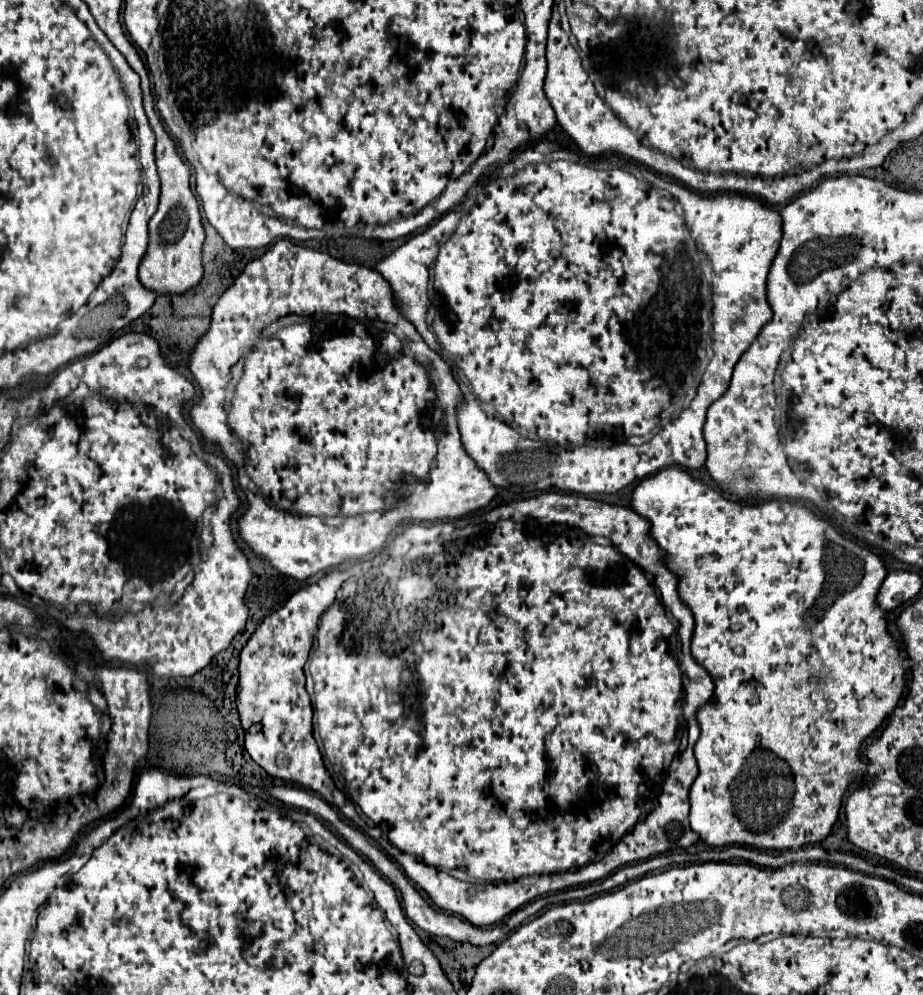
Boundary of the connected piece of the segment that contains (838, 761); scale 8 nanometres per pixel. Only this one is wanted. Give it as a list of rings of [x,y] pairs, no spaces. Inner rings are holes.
[[[669,466],[661,472],[647,476],[639,486],[635,486],[631,494],[631,508],[649,520],[651,524],[651,538],[657,546],[665,552],[663,562],[665,566],[679,578],[677,590],[679,598],[687,608],[693,612],[695,630],[691,638],[691,654],[699,664],[705,664],[711,680],[715,684],[713,698],[703,704],[697,712],[697,722],[701,728],[701,736],[695,744],[695,758],[699,764],[699,774],[689,790],[691,800],[691,828],[699,834],[699,838],[707,846],[731,846],[743,844],[753,846],[757,850],[797,850],[811,842],[823,842],[829,834],[833,824],[839,818],[841,798],[843,794],[861,780],[869,778],[869,764],[861,758],[863,742],[883,724],[883,720],[895,710],[899,704],[903,690],[905,690],[905,660],[907,654],[895,646],[893,636],[887,630],[885,610],[877,604],[877,592],[887,576],[887,568],[879,556],[871,550],[863,550],[863,544],[843,536],[829,520],[823,520],[813,508],[805,506],[803,502],[791,500],[727,500],[723,492],[713,490],[711,486],[703,484],[701,480],[693,478],[681,466]],[[777,762],[787,762],[793,774],[793,790],[787,792],[785,788],[777,788]]]

